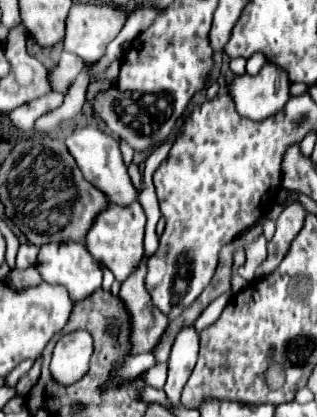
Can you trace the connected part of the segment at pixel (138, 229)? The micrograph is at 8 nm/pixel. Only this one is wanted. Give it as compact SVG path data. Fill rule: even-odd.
M110 204L102 216L94 222L86 236L86 248L94 260L100 260L122 284L130 274L134 274L144 260L144 228L146 228L146 214L140 204L132 204L130 208L118 208Z

